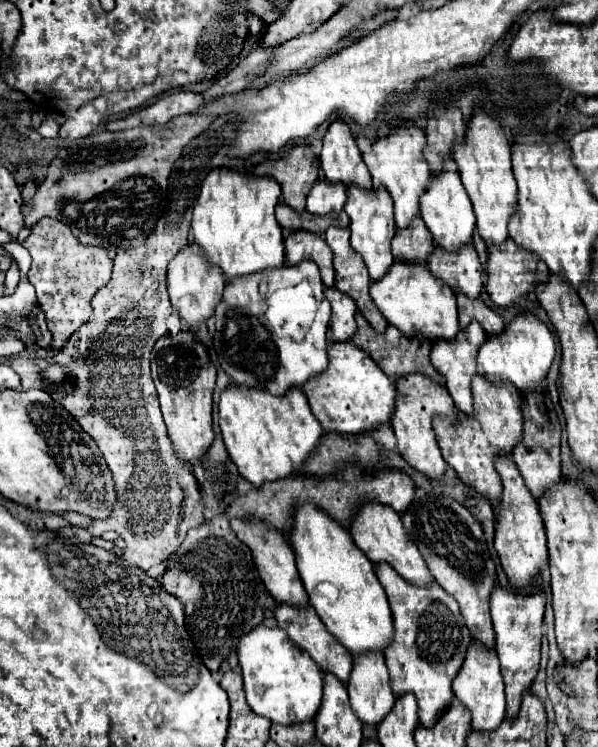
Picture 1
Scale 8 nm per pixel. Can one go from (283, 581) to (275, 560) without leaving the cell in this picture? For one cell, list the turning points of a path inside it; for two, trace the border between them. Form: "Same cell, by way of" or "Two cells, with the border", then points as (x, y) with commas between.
Same cell, by way of (276, 570)

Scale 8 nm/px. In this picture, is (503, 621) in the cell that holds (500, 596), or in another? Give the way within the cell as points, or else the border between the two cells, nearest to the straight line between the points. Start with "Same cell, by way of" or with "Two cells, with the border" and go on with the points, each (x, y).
Same cell, by way of (498, 609)

